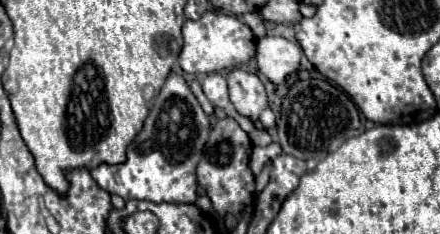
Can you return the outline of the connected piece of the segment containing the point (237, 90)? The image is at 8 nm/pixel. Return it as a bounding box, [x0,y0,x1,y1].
[227,69,269,129]

